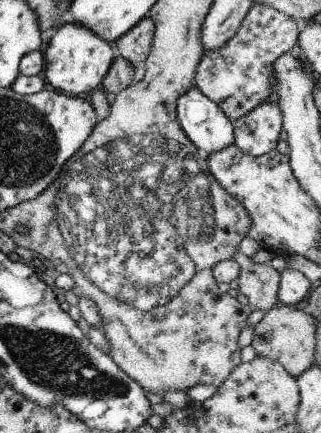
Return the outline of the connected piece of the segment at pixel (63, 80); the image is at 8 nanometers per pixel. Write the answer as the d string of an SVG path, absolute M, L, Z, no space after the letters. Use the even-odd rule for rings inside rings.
M66 20L61 26L58 26L55 34L51 36L45 50L44 82L56 91L74 97L83 94L83 92L89 93L99 86L115 55L115 48L105 39L97 36L82 24Z

